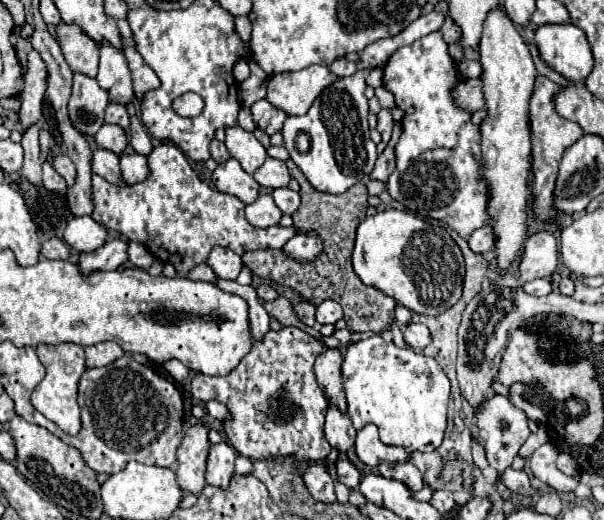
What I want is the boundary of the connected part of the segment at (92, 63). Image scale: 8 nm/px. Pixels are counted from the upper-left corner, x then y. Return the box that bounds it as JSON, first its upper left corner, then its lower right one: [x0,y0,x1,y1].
[56,22,98,76]

